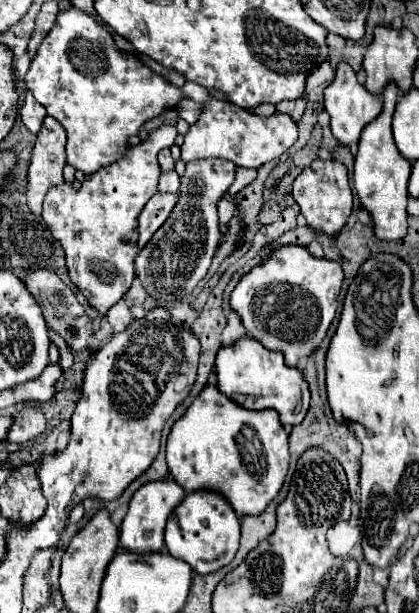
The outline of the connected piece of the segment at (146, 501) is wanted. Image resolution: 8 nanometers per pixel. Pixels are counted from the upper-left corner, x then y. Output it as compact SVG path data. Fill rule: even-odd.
M153 480L143 484L131 498L127 516L121 524L121 548L127 548L131 552L153 552L163 548L163 532L167 518L173 514L175 506L181 504L185 498L185 490L175 480Z

